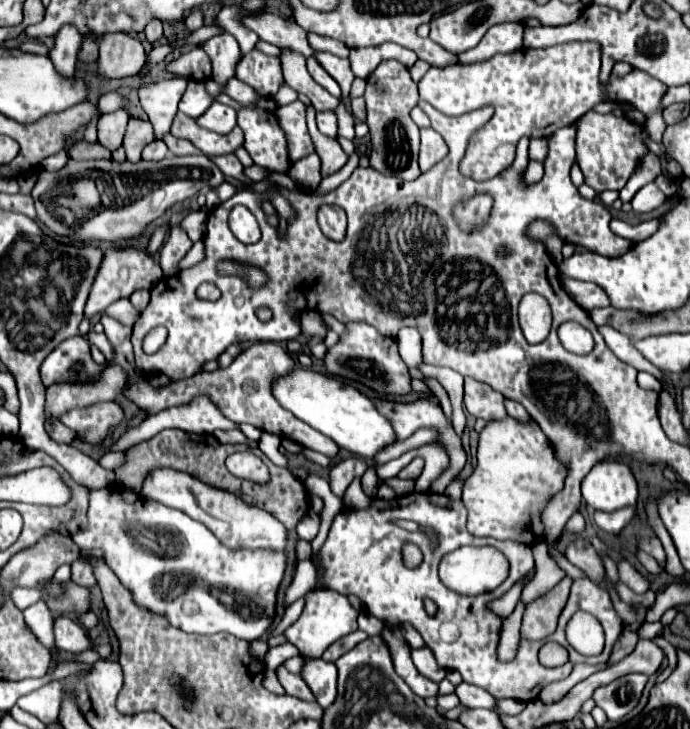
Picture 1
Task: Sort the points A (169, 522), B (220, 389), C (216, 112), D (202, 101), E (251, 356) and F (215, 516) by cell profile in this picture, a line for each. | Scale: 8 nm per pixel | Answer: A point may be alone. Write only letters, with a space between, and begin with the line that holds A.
A
B E
C
D
F

